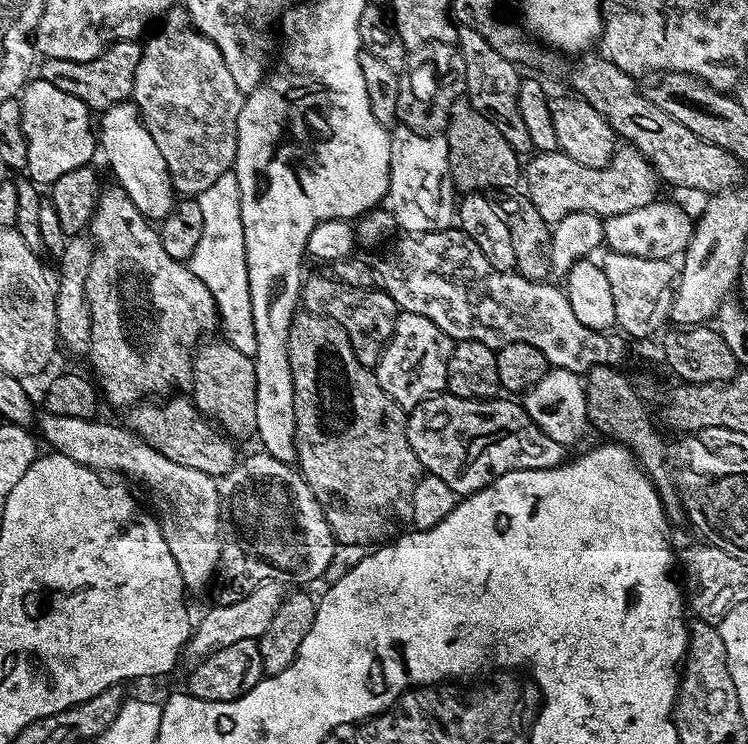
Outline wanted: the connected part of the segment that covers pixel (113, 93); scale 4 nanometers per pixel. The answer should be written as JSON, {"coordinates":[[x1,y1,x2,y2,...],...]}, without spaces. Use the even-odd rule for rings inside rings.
{"coordinates":[[119,40,88,62,74,62,66,58,41,59,38,64,38,76,39,79,58,86,58,90,66,90,66,94,82,98,88,109,103,110,115,104,123,104,131,97,134,70,140,61,141,51,141,45,137,41]]}

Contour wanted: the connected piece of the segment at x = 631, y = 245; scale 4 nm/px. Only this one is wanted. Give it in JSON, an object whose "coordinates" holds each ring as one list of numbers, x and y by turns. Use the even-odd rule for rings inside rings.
{"coordinates":[[657,198,652,204,641,206,636,210,629,210,626,213,614,214,604,220,604,244,607,251,618,254,630,254,638,258,654,258,655,260,666,260,676,258,687,248,692,230,694,227,693,217,688,217,688,212,680,204,672,200]]}

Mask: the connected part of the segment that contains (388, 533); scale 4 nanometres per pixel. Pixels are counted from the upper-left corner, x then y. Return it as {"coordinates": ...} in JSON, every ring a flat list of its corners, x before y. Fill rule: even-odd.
{"coordinates":[[307,310,297,311,296,317,290,326,290,370,294,378,294,418,296,419,296,464,301,475,306,482,313,488,318,502,324,508,326,522,329,523,330,530,341,545,344,544,372,544,368,546,379,546,393,538,401,535,411,525,412,515,414,514,414,486,418,486,422,469,418,462,418,454,410,446,408,437,408,417,405,409,400,408,379,386,375,371,362,362,354,354,350,346,350,338,338,322,326,318,322,314,314,314]]}

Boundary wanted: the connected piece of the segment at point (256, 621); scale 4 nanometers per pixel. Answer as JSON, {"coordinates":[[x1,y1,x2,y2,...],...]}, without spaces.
{"coordinates":[[261,580,253,588,256,589,246,593,241,600,220,604,217,608,210,609,201,620,195,621,192,636,182,653,183,659,189,660,189,665,199,664,222,646,234,646,234,642,243,640,259,641,260,635,268,629,270,622,274,622,274,614,278,614,278,606,284,601,286,588,279,580]]}

